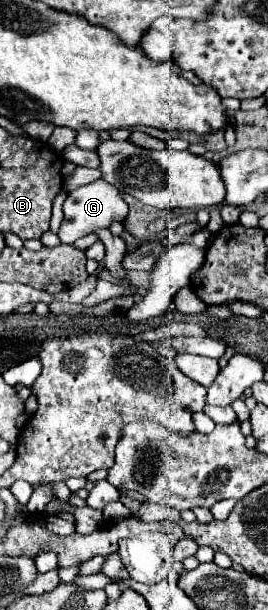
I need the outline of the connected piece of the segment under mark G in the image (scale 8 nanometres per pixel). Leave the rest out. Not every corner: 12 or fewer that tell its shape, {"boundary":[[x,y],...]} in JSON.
{"boundary":[[96,180],[68,194],[62,244],[112,222],[128,204],[112,184]]}

